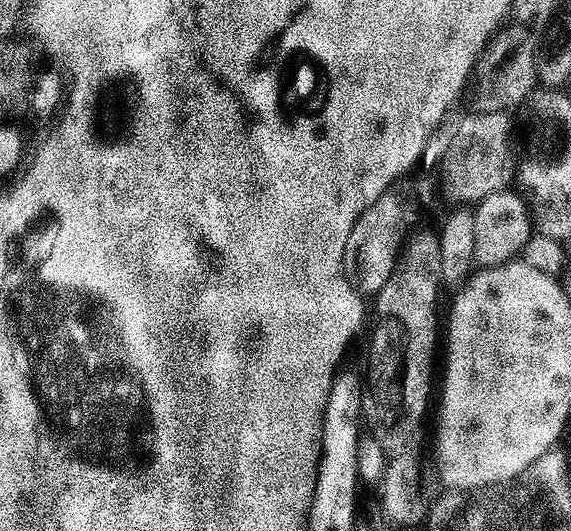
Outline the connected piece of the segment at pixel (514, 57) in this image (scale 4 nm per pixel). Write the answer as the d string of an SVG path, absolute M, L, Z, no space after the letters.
M518 24L504 25L491 35L487 41L487 47L479 54L475 62L475 69L469 79L469 94L471 90L470 109L477 114L488 114L497 112L502 114L510 111L510 106L518 107L530 96L532 90L536 89L537 79L535 77L535 59L537 57L537 38L534 38L528 27Z

